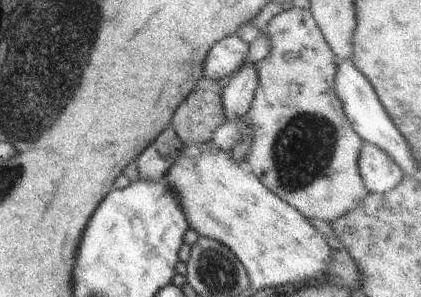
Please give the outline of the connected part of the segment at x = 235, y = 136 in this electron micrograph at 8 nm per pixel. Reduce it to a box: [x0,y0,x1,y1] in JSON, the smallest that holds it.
[211,117,252,166]

